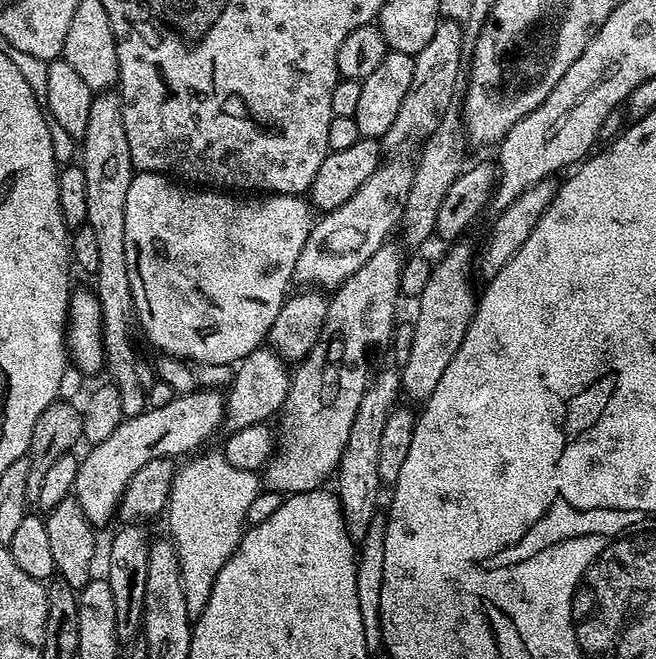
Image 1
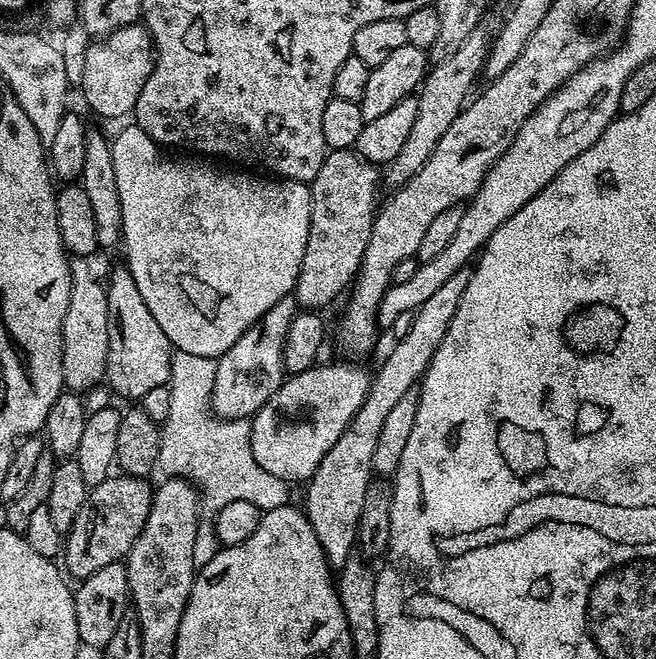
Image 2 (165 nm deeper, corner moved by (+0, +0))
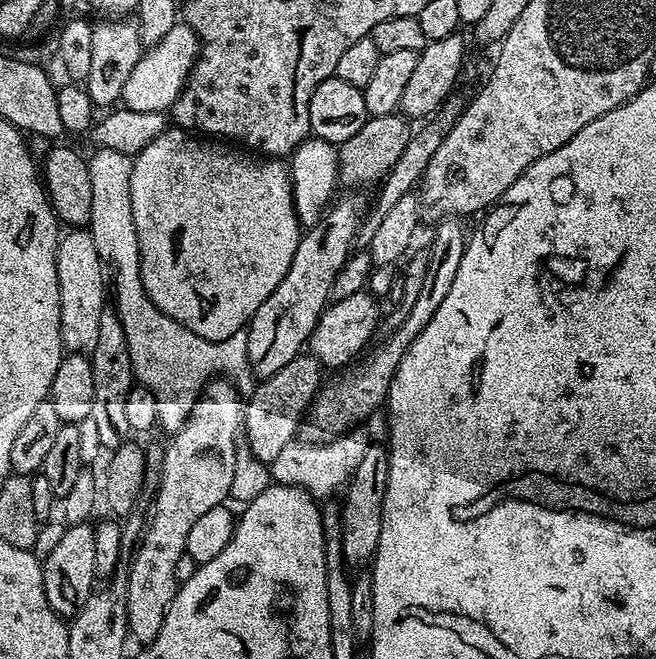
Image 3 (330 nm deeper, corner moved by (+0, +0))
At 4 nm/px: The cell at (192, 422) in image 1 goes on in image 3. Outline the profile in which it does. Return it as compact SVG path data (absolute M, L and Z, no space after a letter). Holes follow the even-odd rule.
M344 196L338 200L335 201L336 208L335 204L329 207L321 215L320 221L301 235L298 250L294 250L294 262L290 262L290 270L286 270L286 278L282 278L274 294L270 294L270 298L258 306L248 324L248 357L253 377L278 374L286 362L301 355L318 318L330 303L334 278L338 278L338 270L342 270L348 261L348 243L351 245L355 241L366 208L366 200L364 204L360 196Z

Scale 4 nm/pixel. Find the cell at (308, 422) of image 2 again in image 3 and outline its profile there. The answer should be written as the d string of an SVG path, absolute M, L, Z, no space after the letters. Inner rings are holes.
M445 218L433 227L436 229L432 232L432 245L427 245L426 248L428 253L426 279L406 322L402 322L400 329L387 337L388 341L385 344L378 345L379 343L377 343L363 359L353 363L347 370L341 371L337 375L341 375L337 380L332 380L329 384L327 381L316 393L316 399L313 400L311 408L306 413L306 420L324 435L321 437L340 436L344 432L363 425L363 420L370 419L379 408L381 411L382 405L388 399L390 382L398 370L398 362L402 362L402 358L414 342L414 338L418 338L418 334L422 334L426 322L430 322L430 318L434 318L434 313L438 311L438 306L442 306L442 301L446 299L446 294L450 291L450 285L454 283L454 274L458 274L458 265L462 262L466 243L466 231L464 232L464 228L460 224L463 223L459 219Z

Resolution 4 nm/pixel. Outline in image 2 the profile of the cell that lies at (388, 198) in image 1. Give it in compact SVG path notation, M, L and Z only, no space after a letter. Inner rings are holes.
M482 22L477 28L470 30L470 38L466 38L466 42L462 42L462 46L454 50L454 54L435 61L429 67L428 75L418 89L418 118L414 118L414 127L406 137L402 150L398 150L398 158L394 158L383 169L382 176L387 183L388 180L392 186L406 183L414 178L414 174L418 174L418 170L422 170L430 154L434 154L434 146L438 146L442 134L450 130L450 122L454 122L454 118L458 118L458 114L465 108L469 99L468 91L471 90L476 76L478 80L481 75L484 57L488 55L493 36L493 29L488 29L487 23Z

